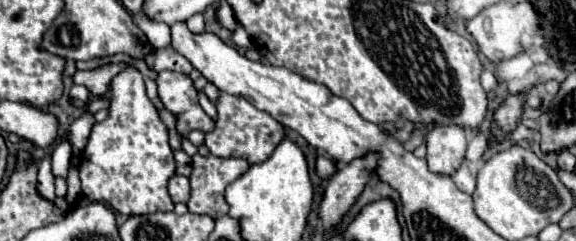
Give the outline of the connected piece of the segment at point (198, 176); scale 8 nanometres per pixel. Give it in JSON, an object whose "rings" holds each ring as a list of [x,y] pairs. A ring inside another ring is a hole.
{"rings":[[[193,156],[193,172],[191,172],[191,198],[187,202],[189,212],[193,214],[207,214],[213,220],[221,218],[227,214],[227,204],[225,204],[225,188],[235,182],[239,176],[243,176],[247,172],[247,160],[243,158],[215,158],[215,156]]]}

